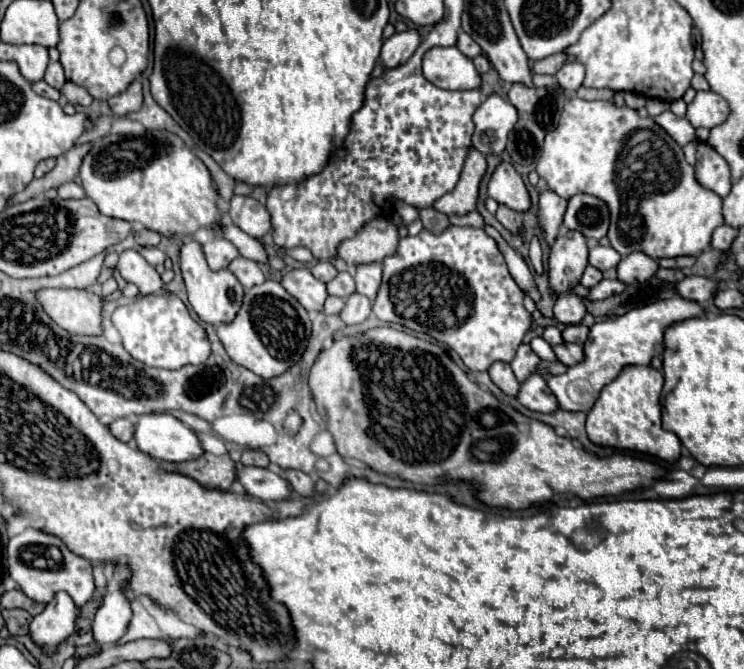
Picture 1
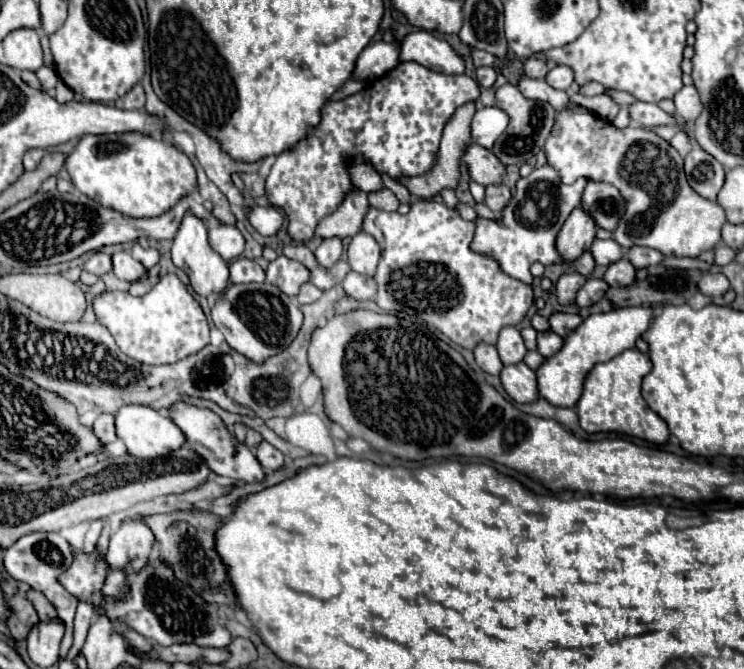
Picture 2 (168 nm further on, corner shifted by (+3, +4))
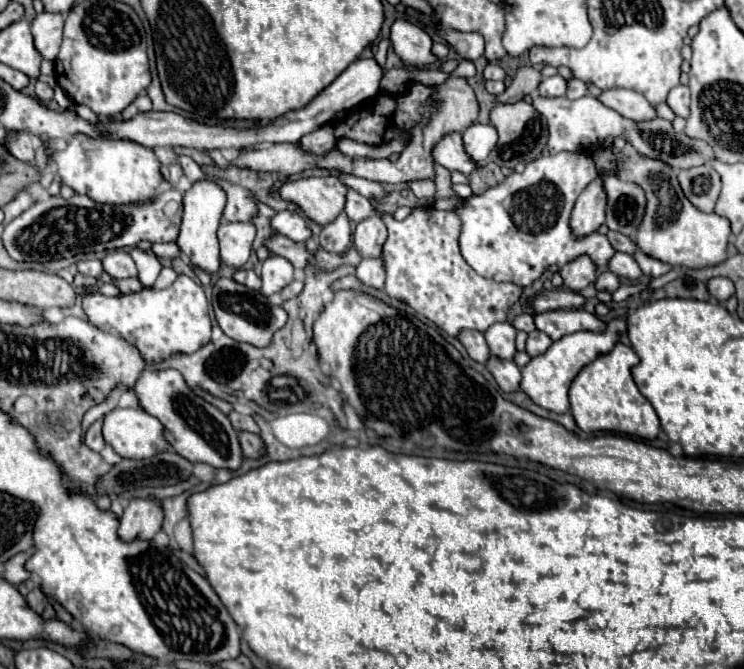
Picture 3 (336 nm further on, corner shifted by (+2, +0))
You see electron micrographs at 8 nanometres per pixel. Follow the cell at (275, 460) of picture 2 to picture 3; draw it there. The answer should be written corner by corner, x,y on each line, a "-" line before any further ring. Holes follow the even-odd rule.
238,431
238,439
240,439
240,447
242,447
242,455
244,457
258,457
264,449
264,443
258,435
248,433
248,431

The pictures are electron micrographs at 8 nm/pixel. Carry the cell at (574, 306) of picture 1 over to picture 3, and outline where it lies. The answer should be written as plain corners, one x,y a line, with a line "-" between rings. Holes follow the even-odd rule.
578,255
570,263
566,263
560,273
562,273
562,279
564,279
564,287
568,287
572,291
580,291
586,285
594,283
596,265
592,263
592,259
588,255

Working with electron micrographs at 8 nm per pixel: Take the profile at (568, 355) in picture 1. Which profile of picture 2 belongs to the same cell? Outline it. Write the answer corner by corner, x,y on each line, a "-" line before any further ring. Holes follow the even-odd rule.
543,331
537,335
537,345
539,345
539,353
543,357
551,357
563,347
563,337
559,337
553,331

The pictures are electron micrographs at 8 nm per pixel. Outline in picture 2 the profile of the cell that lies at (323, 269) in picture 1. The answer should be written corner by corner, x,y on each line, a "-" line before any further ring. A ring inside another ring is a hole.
325,239
325,241
317,247
317,251
315,251
315,259
317,259
319,267
329,269
329,267
333,267
333,265
339,261
341,251
343,251
341,239

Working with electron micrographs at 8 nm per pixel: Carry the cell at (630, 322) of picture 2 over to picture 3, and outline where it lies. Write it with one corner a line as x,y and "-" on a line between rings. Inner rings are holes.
610,321
608,329
602,335
594,335
588,331
578,331
572,335
566,335
558,341
554,341
542,355
532,357
522,369
522,381
520,381
520,389
540,407
546,407
554,413
566,413
570,409
568,403
568,387
574,381
574,377
578,375
578,371
588,365
590,361
594,361
598,355
608,353
614,343
618,341
618,335
626,333
626,321

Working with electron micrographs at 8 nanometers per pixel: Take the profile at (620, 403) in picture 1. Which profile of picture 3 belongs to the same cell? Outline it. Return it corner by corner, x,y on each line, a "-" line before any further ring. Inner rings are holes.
616,343
612,351
598,355
592,363
582,367
582,371
574,377
568,397
570,397
570,413
576,425
586,431
612,431
624,433
640,439
656,439
660,433
660,421
650,405
650,401
638,391
630,369
638,363
638,355
632,347
624,343

